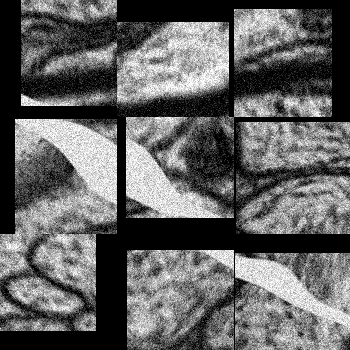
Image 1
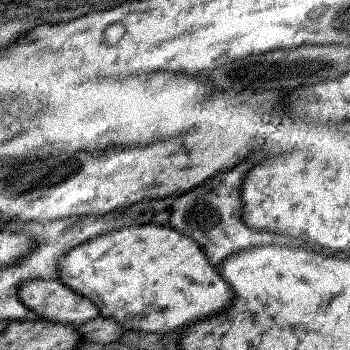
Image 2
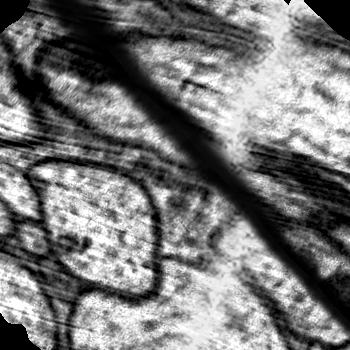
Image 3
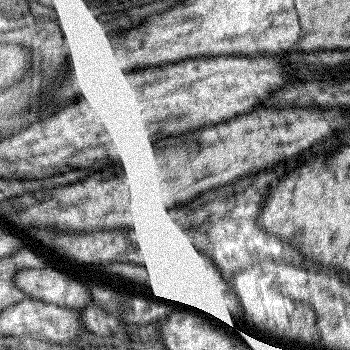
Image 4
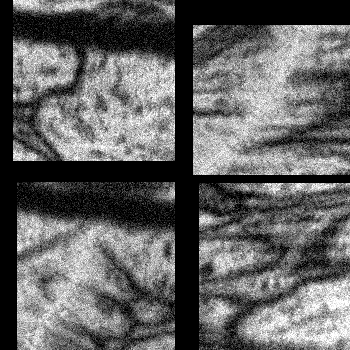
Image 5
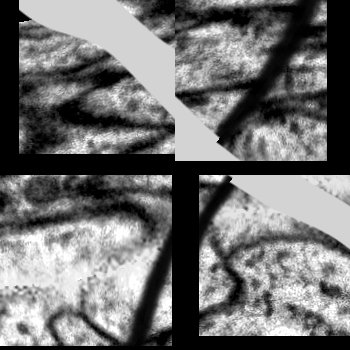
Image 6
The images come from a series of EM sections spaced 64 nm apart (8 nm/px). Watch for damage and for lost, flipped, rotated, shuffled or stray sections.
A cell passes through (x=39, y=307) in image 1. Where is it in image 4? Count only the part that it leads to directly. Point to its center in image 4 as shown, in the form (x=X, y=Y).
(x=38, y=283)

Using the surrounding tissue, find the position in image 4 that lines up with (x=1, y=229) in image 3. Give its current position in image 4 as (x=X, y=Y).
(x=59, y=326)

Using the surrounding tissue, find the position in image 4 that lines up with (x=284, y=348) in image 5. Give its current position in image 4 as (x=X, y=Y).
(x=64, y=161)

